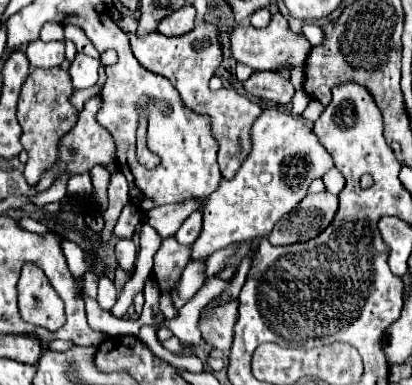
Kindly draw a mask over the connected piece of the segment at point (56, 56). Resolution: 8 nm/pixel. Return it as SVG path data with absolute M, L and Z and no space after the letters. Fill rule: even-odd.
M34 41L26 49L26 57L32 67L42 67L42 69L60 67L60 63L64 61L64 43L62 41L50 41L50 43Z

